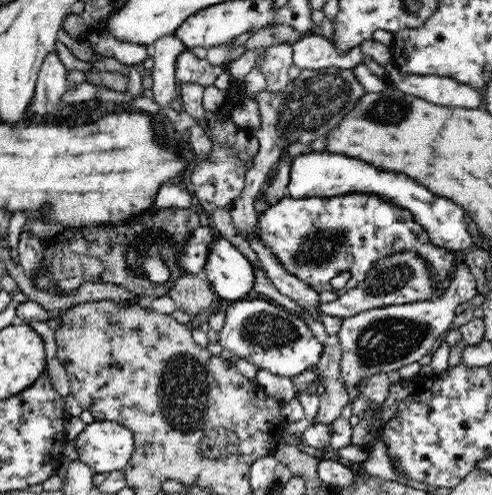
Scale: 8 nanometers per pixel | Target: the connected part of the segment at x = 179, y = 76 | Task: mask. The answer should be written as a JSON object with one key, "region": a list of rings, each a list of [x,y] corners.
{"region":[[[190,48],[176,60],[176,81],[181,84],[212,86],[222,71],[222,66],[212,66],[207,59],[196,58]]]}

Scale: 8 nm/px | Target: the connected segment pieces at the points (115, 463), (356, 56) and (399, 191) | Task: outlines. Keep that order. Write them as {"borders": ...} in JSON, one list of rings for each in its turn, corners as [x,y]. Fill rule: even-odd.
{"borders":[[[[94,420],[76,437],[78,460],[96,473],[124,470],[134,452],[132,431],[110,420]]],[[[318,30],[303,35],[293,44],[293,64],[299,69],[352,69],[364,62],[364,55],[359,46],[340,54],[330,39]]],[[[328,151],[300,154],[291,163],[288,191],[290,198],[331,198],[355,193],[376,194],[400,208],[409,210],[414,215],[414,220],[428,233],[434,246],[450,253],[471,249],[472,235],[468,232],[466,211],[458,203],[432,194],[426,186],[418,184],[406,174],[378,170],[372,164],[360,162],[356,158],[330,154]]]]}

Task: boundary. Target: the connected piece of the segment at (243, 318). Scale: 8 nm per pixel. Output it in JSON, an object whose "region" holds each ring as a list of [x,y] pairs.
{"region":[[[266,298],[233,301],[225,313],[225,323],[219,332],[221,347],[230,350],[234,359],[245,358],[257,370],[267,370],[276,376],[298,376],[320,362],[322,343],[314,337],[306,321],[286,311]]]}

